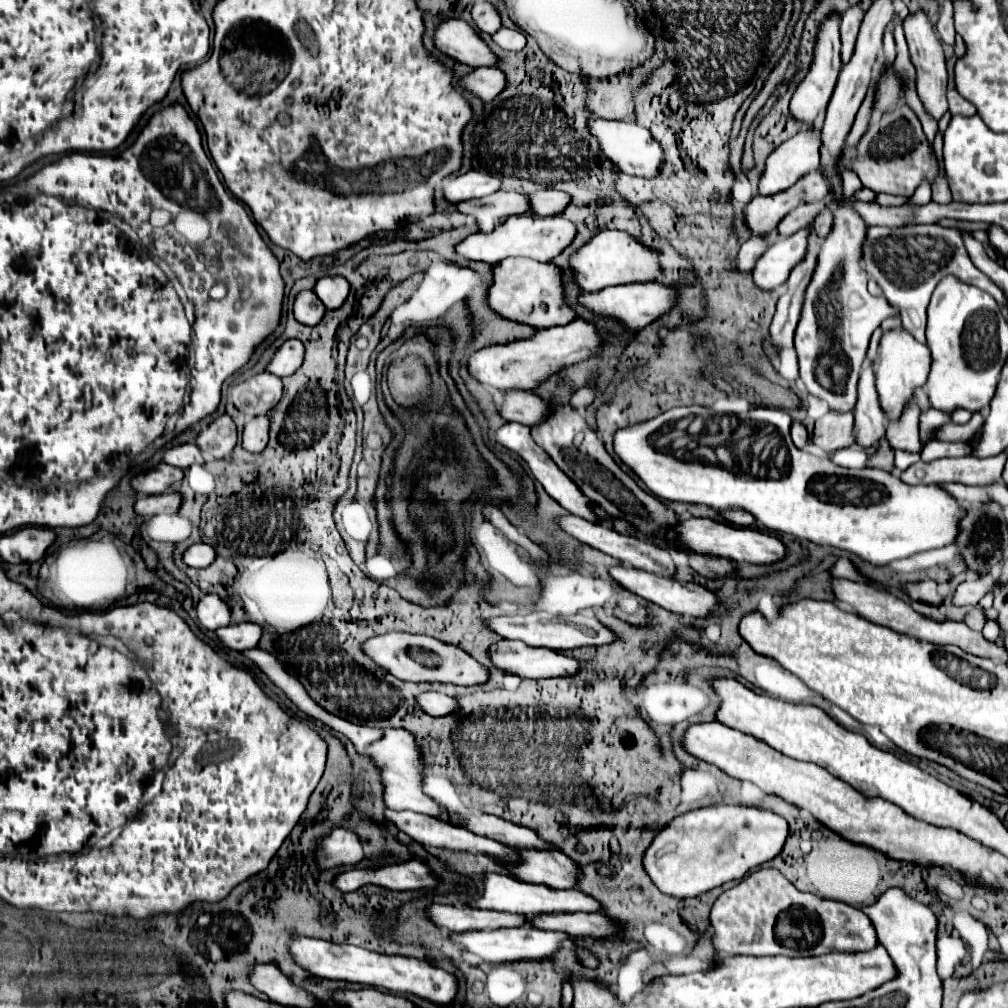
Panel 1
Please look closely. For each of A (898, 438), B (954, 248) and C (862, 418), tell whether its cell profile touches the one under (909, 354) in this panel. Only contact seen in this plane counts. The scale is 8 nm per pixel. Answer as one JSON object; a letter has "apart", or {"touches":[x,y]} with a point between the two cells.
{"A":{"touches":[902,412]},"B":{"touches":[913,334]},"C":{"touches":[877,394]}}

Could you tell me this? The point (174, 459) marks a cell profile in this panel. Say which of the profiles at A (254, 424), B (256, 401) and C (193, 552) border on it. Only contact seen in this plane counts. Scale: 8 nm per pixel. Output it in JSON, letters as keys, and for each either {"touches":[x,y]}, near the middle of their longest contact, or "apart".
{"A":"apart","B":"apart","C":"apart"}

